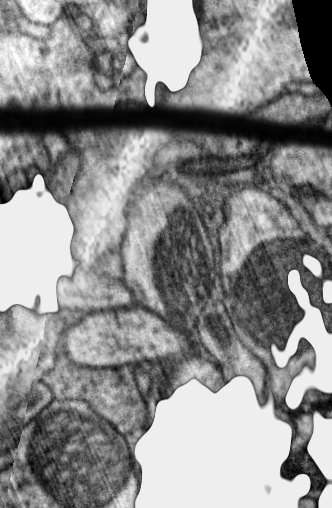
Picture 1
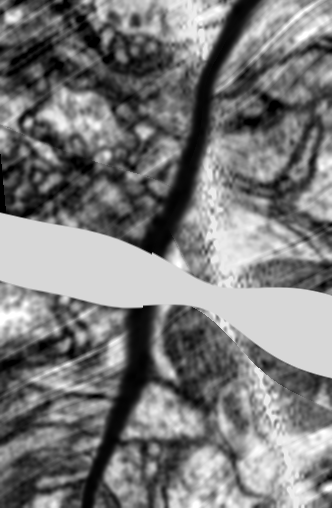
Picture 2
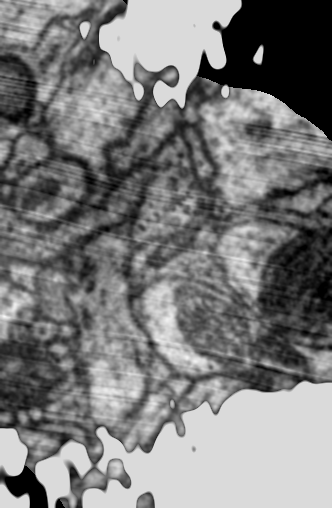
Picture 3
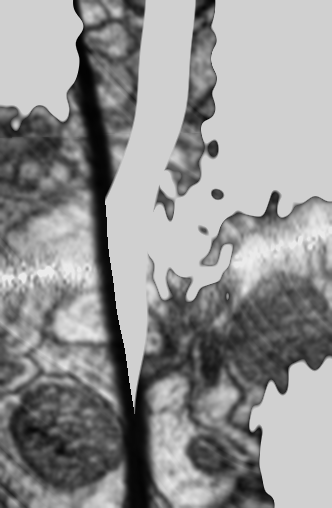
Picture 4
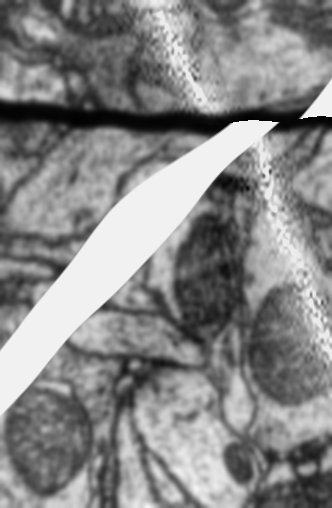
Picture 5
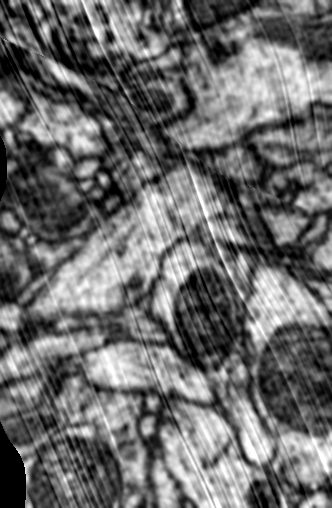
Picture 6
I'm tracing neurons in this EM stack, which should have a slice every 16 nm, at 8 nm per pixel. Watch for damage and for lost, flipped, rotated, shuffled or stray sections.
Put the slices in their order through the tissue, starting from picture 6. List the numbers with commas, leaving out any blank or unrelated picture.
6, 5, 2, 1, 3, 4

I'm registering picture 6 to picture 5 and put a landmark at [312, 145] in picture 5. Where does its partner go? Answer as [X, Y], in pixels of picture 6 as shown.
[322, 226]

